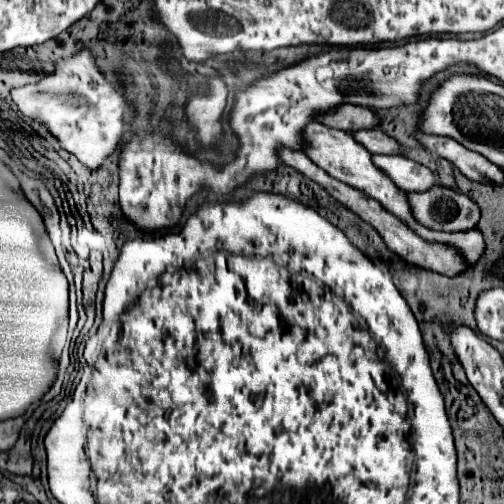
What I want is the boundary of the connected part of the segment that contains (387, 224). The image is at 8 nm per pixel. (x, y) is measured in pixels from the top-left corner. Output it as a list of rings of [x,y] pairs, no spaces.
[[[284,148],[282,152],[278,152],[278,156],[280,156],[282,164],[286,164],[286,166],[298,170],[298,172],[304,174],[306,178],[310,178],[312,182],[320,184],[332,198],[336,198],[342,206],[346,206],[350,212],[358,214],[366,224],[370,224],[370,226],[382,236],[382,240],[384,240],[384,244],[388,246],[388,250],[392,250],[394,254],[398,254],[402,260],[406,260],[406,262],[410,262],[410,264],[416,264],[416,266],[420,266],[420,268],[434,270],[434,272],[444,274],[444,276],[456,276],[458,272],[462,272],[462,270],[468,268],[468,264],[464,264],[464,260],[460,260],[460,256],[458,256],[458,252],[456,252],[454,248],[448,248],[448,246],[442,246],[442,244],[428,244],[428,242],[420,240],[420,236],[416,236],[414,232],[410,232],[396,216],[392,216],[390,212],[386,212],[376,200],[368,198],[368,196],[362,194],[360,190],[356,190],[356,188],[352,188],[352,186],[348,186],[348,184],[344,184],[344,182],[340,182],[340,180],[334,180],[334,178],[328,176],[322,168],[318,168],[304,152],[294,152],[294,150]]]

